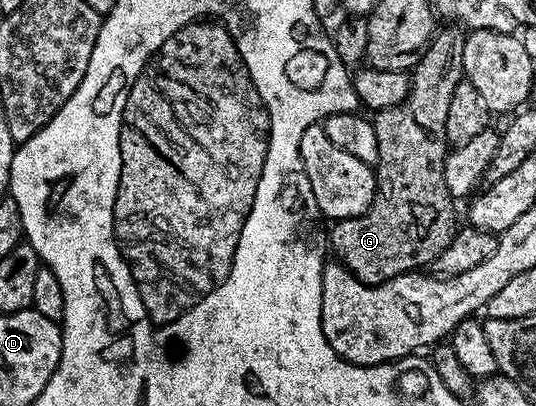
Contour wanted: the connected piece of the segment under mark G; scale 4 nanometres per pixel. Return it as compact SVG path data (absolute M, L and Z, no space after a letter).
M456 26L444 27L448 28L442 29L443 27L441 27L439 31L433 35L431 44L429 44L428 48L422 54L422 58L416 63L415 68L412 69L410 73L412 85L408 91L407 98L398 106L375 113L374 119L372 120L374 134L378 138L378 158L374 165L376 193L372 199L372 204L360 216L335 221L335 223L331 225L332 228L330 228L330 231L327 233L331 251L336 251L335 259L339 261L339 263L345 264L364 284L382 284L385 280L392 280L396 276L402 275L403 272L415 272L423 269L425 266L431 265L433 260L437 260L440 257L442 250L446 250L446 246L450 246L450 242L455 238L458 231L458 223L456 224L456 208L452 205L455 204L454 198L446 190L444 158L450 151L450 145L446 138L446 114L450 110L450 98L454 98L454 86L458 86L458 82L465 79L464 67L462 66L462 46L464 45L465 33Z

